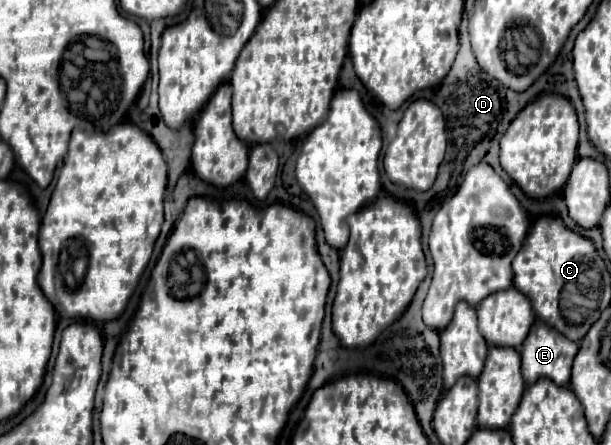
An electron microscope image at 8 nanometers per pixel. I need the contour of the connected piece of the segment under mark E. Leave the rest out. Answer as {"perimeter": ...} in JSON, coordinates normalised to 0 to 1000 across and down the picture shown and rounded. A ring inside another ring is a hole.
{"perimeter":[[[877,719],[867,751],[854,769],[854,845],[861,863],[874,863],[881,849],[900,849],[913,867],[930,867],[933,822],[946,778],[897,733]]]}

